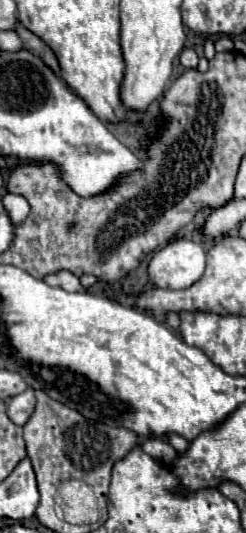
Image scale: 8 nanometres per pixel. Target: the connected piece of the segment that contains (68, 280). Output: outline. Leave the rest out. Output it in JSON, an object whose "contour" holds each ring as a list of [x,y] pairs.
{"contour":[[[70,271],[48,273],[48,275],[42,277],[42,281],[48,283],[48,285],[52,285],[52,287],[62,287],[64,291],[86,291],[86,289],[80,285],[78,277],[76,277],[74,273],[70,273]]]}

